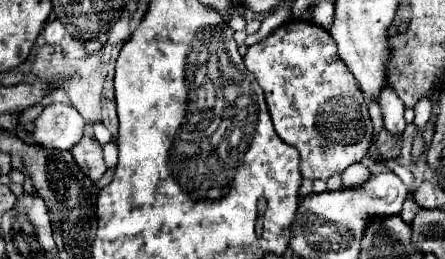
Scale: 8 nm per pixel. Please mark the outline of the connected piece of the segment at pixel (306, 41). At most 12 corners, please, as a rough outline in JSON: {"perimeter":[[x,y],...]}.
{"perimeter":[[290,19],[248,47],[302,177],[366,155],[372,121],[328,31]]}

